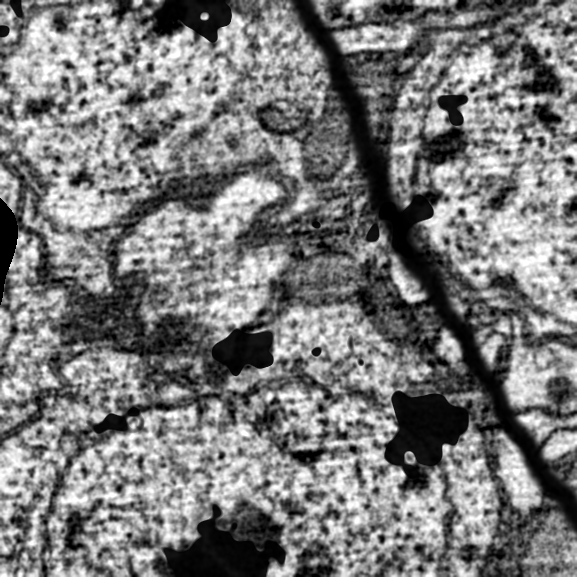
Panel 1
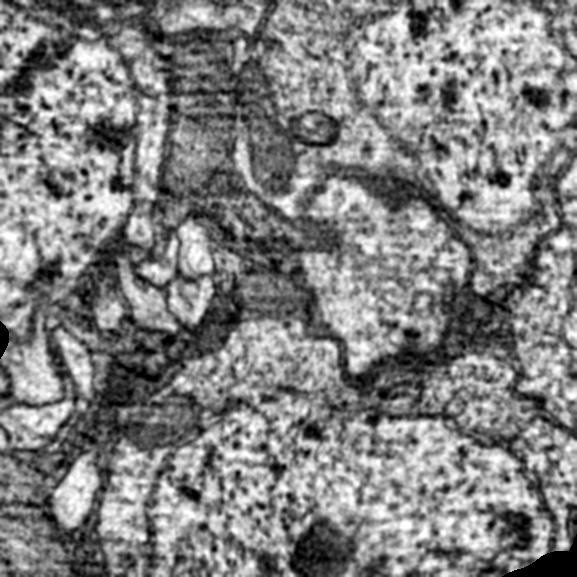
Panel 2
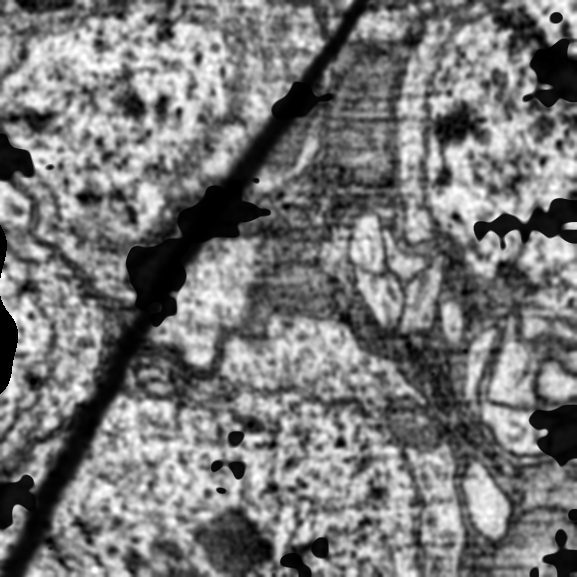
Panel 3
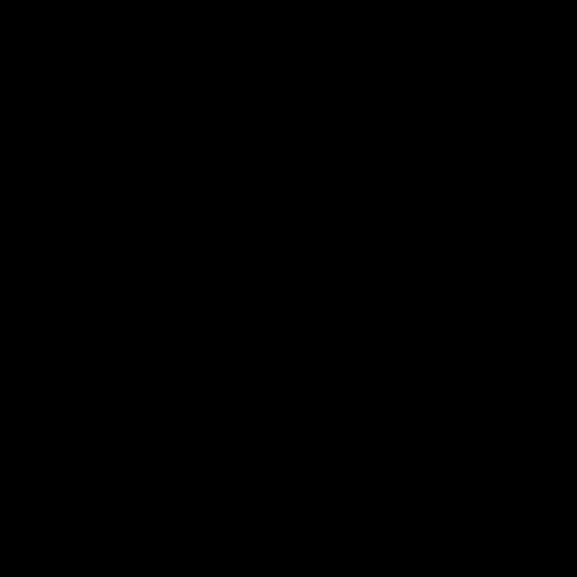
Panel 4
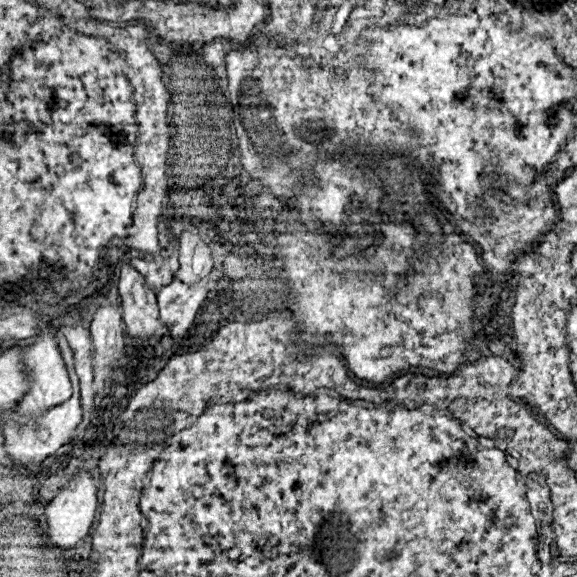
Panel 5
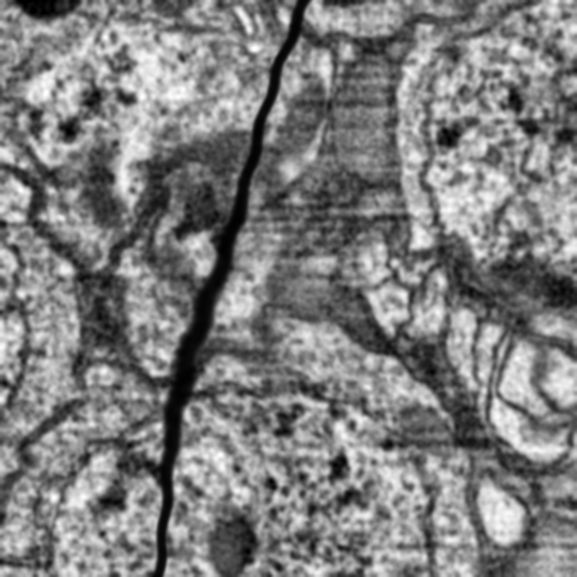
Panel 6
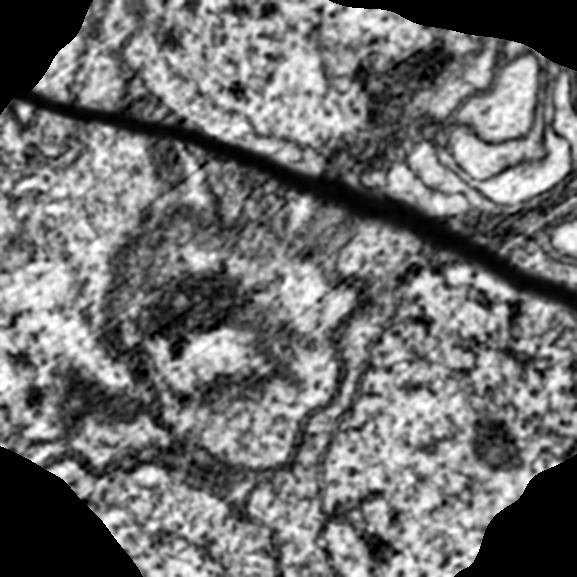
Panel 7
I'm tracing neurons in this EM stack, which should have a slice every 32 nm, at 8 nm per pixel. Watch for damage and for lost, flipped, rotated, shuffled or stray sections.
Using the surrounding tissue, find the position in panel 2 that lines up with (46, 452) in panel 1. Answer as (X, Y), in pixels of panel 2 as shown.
(543, 453)

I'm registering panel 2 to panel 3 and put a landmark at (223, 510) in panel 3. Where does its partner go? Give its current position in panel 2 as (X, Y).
(329, 522)

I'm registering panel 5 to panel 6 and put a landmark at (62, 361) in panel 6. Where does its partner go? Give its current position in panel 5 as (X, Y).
(531, 358)

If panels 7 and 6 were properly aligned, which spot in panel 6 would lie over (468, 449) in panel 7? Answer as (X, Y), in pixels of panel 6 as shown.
(215, 525)

